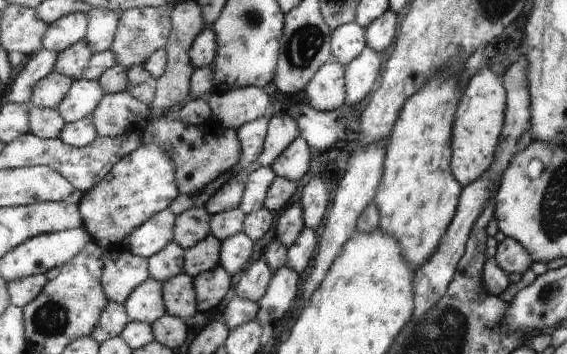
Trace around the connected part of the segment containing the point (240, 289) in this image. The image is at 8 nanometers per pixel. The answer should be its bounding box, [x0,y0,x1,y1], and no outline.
[234,256,273,303]

